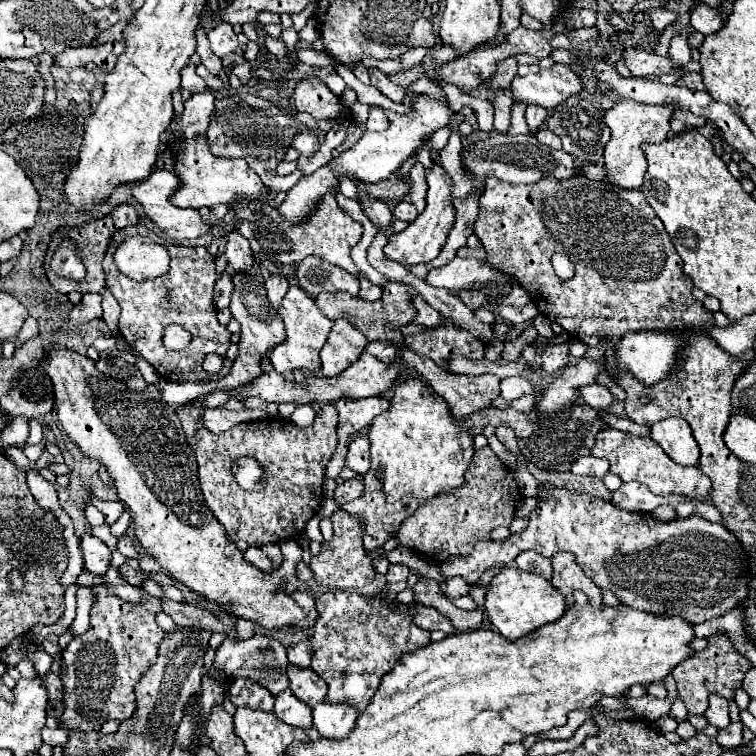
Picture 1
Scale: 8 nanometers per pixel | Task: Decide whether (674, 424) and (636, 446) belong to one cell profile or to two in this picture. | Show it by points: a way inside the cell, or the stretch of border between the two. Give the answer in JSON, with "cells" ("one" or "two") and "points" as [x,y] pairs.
{"cells":"two","points":[[649,436],[656,440],[658,445],[664,450],[664,453],[678,463],[678,465],[698,466]]}

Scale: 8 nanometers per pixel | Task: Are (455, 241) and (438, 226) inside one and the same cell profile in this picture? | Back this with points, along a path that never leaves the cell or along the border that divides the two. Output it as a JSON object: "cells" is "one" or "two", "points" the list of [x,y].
{"cells":"two","points":[[410,269],[422,263],[429,263],[438,257],[455,221],[453,200]]}

